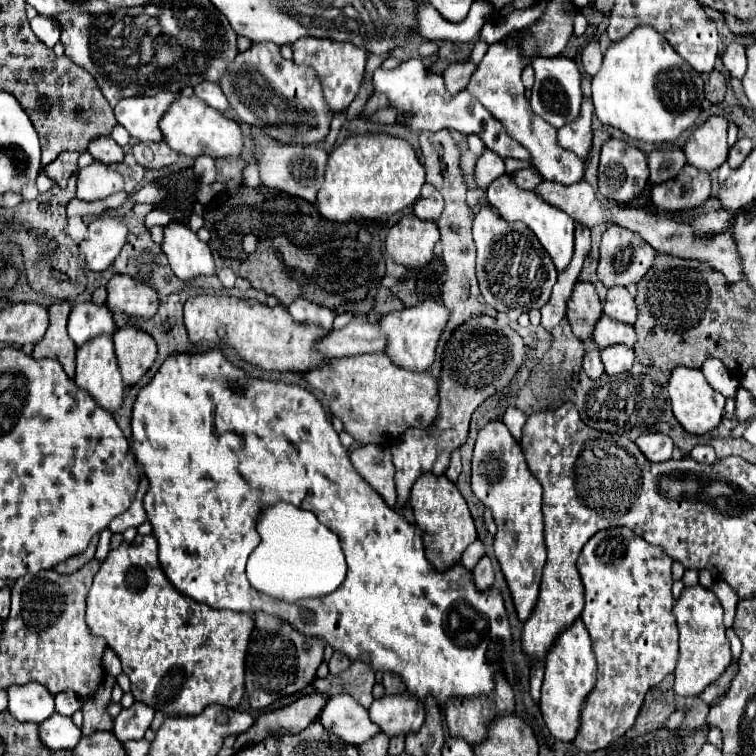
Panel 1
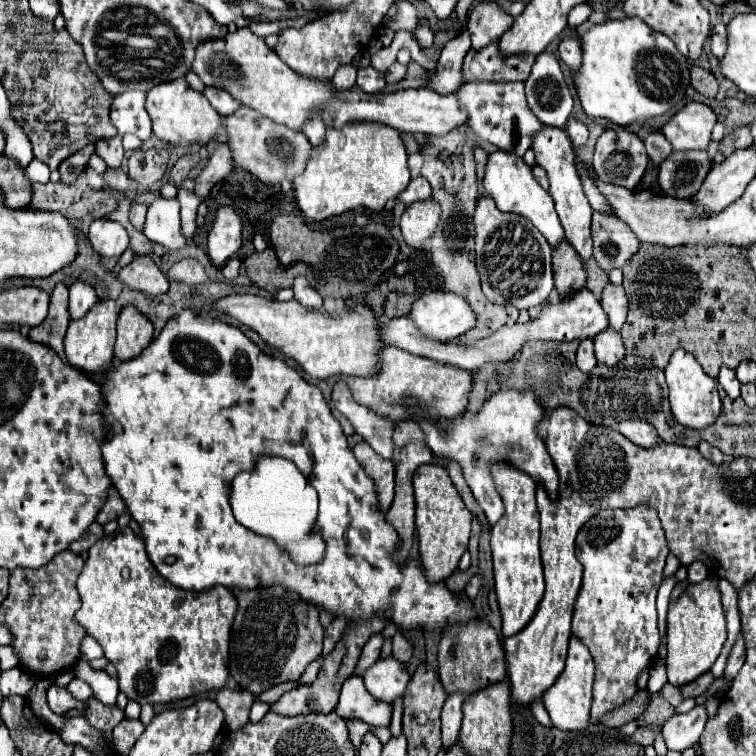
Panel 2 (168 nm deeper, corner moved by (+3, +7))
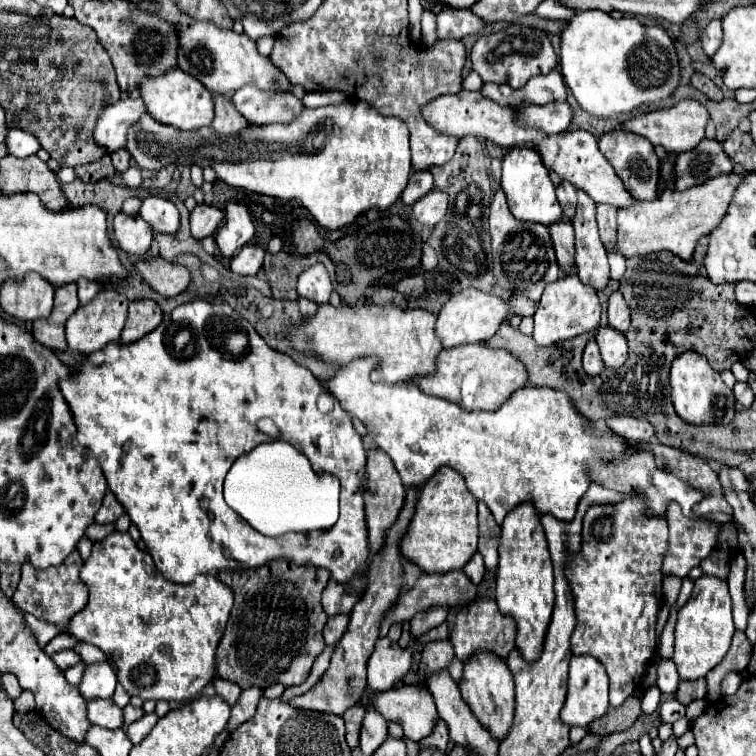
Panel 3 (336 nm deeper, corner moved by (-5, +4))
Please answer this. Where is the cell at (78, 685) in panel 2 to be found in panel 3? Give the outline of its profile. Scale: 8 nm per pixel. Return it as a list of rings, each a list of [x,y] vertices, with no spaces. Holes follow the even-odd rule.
[[[105,661],[105,663],[89,663],[85,667],[79,689],[85,699],[109,699],[113,697],[115,685],[117,685],[115,671]]]

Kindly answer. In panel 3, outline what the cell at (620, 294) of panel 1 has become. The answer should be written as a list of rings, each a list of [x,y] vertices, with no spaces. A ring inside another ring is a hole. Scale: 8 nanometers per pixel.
[[[615,291],[611,297],[609,297],[609,325],[621,333],[625,333],[629,329],[629,315],[631,315],[631,309],[627,307],[623,295],[619,291]]]

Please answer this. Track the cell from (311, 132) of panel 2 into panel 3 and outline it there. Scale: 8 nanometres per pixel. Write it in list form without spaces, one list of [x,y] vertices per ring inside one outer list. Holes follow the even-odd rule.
[[[253,85],[241,87],[233,95],[233,105],[237,111],[255,125],[265,123],[287,123],[299,115],[303,103],[293,95],[269,95]]]

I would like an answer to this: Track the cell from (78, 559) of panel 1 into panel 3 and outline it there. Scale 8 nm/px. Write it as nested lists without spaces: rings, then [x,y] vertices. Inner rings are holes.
[[[93,523],[89,529],[87,529],[87,537],[91,541],[99,541],[99,539],[105,539],[109,533],[115,531],[115,525],[99,525],[99,523]]]

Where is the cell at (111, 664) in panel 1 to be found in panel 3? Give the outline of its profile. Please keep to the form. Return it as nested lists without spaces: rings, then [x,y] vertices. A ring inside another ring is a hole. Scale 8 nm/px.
[[[63,633],[63,635],[57,635],[57,637],[45,647],[45,653],[47,653],[47,655],[53,655],[53,653],[57,653],[57,651],[61,651],[61,649],[73,649],[75,643],[77,643],[75,637]]]

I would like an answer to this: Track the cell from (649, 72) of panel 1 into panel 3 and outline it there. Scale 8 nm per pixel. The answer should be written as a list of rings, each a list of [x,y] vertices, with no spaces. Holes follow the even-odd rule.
[[[581,11],[565,23],[559,65],[579,105],[603,119],[629,115],[641,103],[665,101],[679,85],[675,45],[663,27],[641,25],[635,17],[613,19],[603,11]]]

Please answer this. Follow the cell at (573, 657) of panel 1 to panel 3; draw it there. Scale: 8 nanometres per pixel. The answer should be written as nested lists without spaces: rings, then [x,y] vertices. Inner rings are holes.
[[[573,655],[569,661],[569,689],[567,699],[561,709],[561,719],[569,727],[579,725],[587,727],[591,721],[603,717],[609,707],[609,679],[605,673],[605,667],[595,659],[587,655]]]

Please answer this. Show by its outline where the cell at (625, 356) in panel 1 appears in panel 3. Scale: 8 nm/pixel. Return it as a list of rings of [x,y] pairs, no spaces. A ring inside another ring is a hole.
[[[599,327],[595,339],[605,367],[619,369],[627,361],[627,339],[621,331],[613,331],[613,327]]]

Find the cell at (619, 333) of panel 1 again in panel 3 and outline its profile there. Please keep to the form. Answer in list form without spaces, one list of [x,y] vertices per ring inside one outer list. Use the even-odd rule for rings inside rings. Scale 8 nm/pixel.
[[[569,273],[569,275],[561,275],[553,283],[547,283],[533,319],[535,319],[535,331],[533,331],[535,343],[553,345],[557,341],[573,339],[581,333],[589,333],[597,329],[601,319],[601,303],[597,291],[591,285],[581,283],[577,273]]]

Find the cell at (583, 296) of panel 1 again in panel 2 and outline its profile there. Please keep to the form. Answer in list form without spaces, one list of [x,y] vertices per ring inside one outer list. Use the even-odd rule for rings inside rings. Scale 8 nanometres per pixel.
[[[569,242],[553,250],[553,278],[561,298],[569,298],[587,284],[585,266]]]

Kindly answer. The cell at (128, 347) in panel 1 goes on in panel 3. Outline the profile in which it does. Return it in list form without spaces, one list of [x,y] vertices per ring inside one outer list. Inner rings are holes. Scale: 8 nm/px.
[[[137,299],[129,303],[129,317],[121,331],[119,343],[133,343],[151,333],[163,319],[161,307],[153,299]]]

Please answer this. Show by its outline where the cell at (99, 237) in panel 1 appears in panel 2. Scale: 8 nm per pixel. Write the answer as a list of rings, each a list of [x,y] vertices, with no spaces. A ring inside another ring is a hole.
[[[109,218],[93,220],[89,228],[89,242],[93,250],[99,252],[99,256],[103,258],[113,258],[113,256],[119,258],[129,248],[127,230],[119,222]]]

